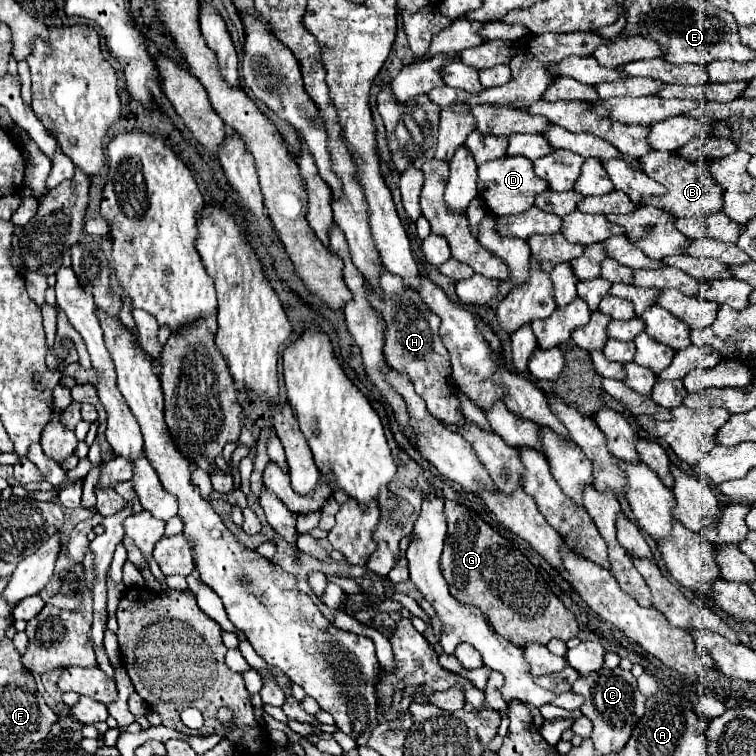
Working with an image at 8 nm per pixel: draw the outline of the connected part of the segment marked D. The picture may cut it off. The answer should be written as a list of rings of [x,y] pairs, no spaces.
[[[504,156],[478,166],[478,194],[498,216],[526,212],[528,208],[532,208],[534,198],[544,190],[548,190],[546,180],[536,176],[532,160],[526,160],[524,156]]]

